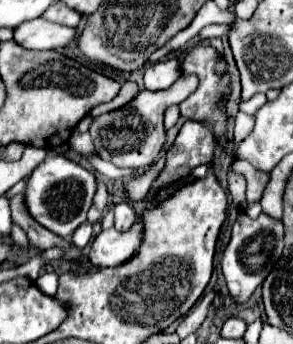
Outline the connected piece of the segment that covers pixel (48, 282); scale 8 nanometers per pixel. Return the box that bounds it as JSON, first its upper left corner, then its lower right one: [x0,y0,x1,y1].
[35,272,59,296]

